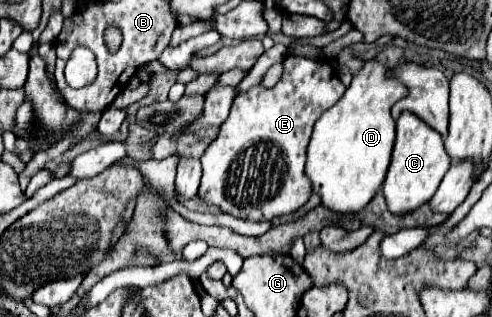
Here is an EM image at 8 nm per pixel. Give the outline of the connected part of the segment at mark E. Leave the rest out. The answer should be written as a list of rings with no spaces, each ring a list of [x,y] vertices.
[[[289,54],[283,60],[283,76],[275,88],[259,90],[259,86],[251,86],[233,102],[217,140],[201,156],[203,178],[199,198],[251,222],[273,220],[301,208],[313,192],[311,180],[305,174],[311,128],[345,90],[329,60],[319,62]]]

